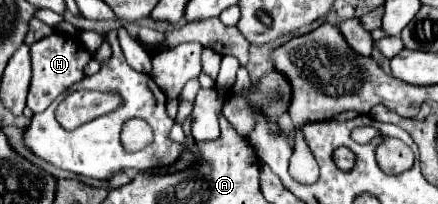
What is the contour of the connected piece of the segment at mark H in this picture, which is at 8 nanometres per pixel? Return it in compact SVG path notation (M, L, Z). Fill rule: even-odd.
M55 32L31 46L31 68L33 68L33 78L29 86L29 96L27 96L27 106L37 114L43 112L59 94L63 94L67 88L77 84L83 78L83 66L91 60L91 54L83 50L81 44L75 42L71 34L65 32Z

